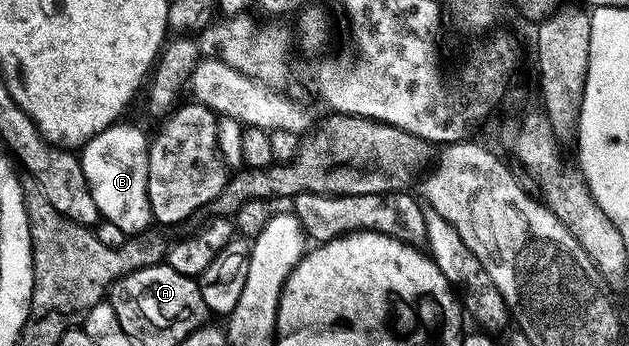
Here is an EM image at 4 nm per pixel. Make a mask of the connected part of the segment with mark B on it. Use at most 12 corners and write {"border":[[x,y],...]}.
{"border":[[110,125],[82,146],[100,218],[153,225],[149,137]]}

